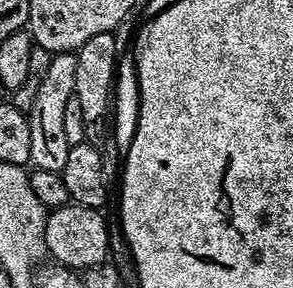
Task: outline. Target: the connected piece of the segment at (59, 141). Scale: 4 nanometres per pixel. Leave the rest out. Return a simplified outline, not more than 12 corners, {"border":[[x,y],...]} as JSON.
{"border":[[74,52],[53,55],[28,113],[29,165],[61,174]]}

